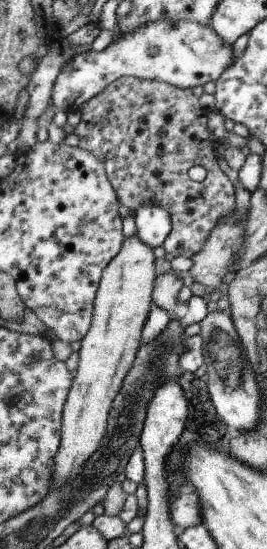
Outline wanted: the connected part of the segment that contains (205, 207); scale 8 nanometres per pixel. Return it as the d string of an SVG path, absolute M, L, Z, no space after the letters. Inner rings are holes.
M130 76L113 81L104 93L105 110L115 110L105 112L105 128L115 128L115 132L105 132L105 142L101 140L103 116L99 93L79 110L81 119L74 127L74 133L79 136L78 146L104 163L117 198L127 210L135 212L146 202L153 202L170 214L172 229L162 244L165 257L169 262L175 257L191 260L203 248L214 224L235 209L233 184L217 164L215 142L211 140L199 98L191 89ZM197 165L207 172L202 182L191 180L187 173L189 168Z

